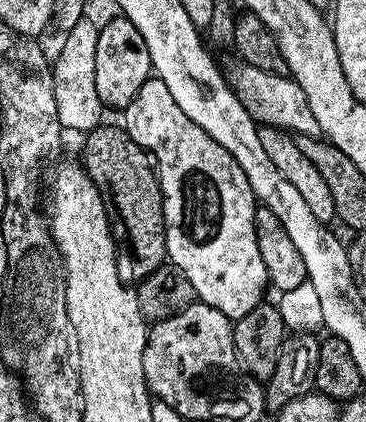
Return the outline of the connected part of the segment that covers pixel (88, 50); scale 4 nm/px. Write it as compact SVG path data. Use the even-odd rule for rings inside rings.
M83 18L76 23L76 26L65 33L62 49L58 57L53 57L52 67L54 70L54 93L56 94L56 114L60 118L63 129L67 133L79 132L85 134L97 128L103 123L104 105L100 102L100 94L96 94L96 42L98 41L99 25L93 24L90 18Z

